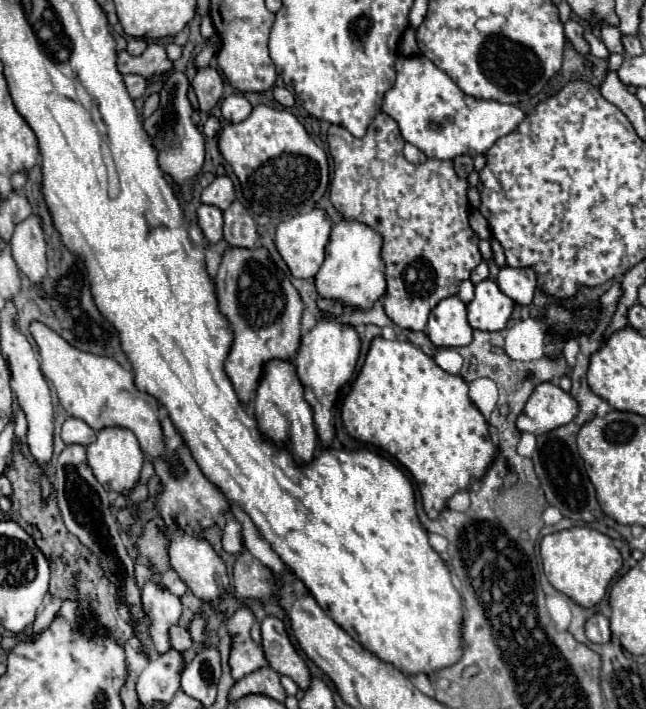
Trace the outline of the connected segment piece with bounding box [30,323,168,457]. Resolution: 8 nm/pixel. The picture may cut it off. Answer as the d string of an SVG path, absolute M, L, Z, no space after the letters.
M42 323L30 325L30 331L34 335L34 341L40 347L44 377L54 383L60 405L72 417L86 421L94 431L100 431L104 427L130 429L138 437L138 443L142 445L142 451L146 455L150 457L168 455L164 431L158 419L160 403L148 393L142 393L136 389L134 375L130 371L122 369L120 363L114 361L112 357L100 357L100 355L74 349L70 343L58 337L58 333L54 333L52 329L46 329L46 325Z

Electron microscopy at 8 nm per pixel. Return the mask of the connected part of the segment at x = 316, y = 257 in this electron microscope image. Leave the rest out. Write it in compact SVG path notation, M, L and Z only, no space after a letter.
M312 209L310 213L304 213L304 215L296 215L288 221L282 221L278 227L276 227L276 235L274 235L274 243L278 247L278 253L282 255L284 263L288 265L292 277L298 277L298 279L312 279L322 261L324 261L324 249L330 241L330 217L322 211L322 209Z

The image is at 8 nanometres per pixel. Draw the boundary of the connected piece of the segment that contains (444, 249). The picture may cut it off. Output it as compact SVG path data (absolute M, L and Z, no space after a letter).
M378 113L372 121L368 133L362 139L352 137L344 127L332 125L328 129L328 145L330 155L334 159L334 177L330 183L330 201L334 209L346 221L358 221L382 237L382 261L386 273L386 295L382 297L382 305L386 315L402 329L424 331L430 311L438 305L438 301L452 297L458 293L462 281L470 279L472 269L482 261L478 249L478 235L468 225L468 183L460 179L452 167L452 161L428 159L422 165L412 165L402 155L404 139L400 135L398 123L386 115Z

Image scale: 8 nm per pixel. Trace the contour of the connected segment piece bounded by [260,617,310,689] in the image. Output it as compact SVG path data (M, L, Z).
M266 617L260 627L262 627L262 647L270 667L282 675L288 675L302 689L306 689L306 685L310 683L310 671L304 659L292 647L284 623L276 617Z

